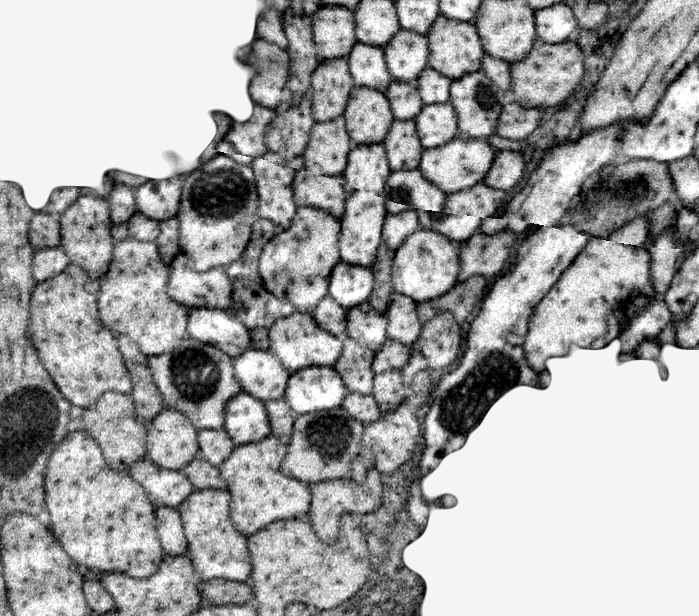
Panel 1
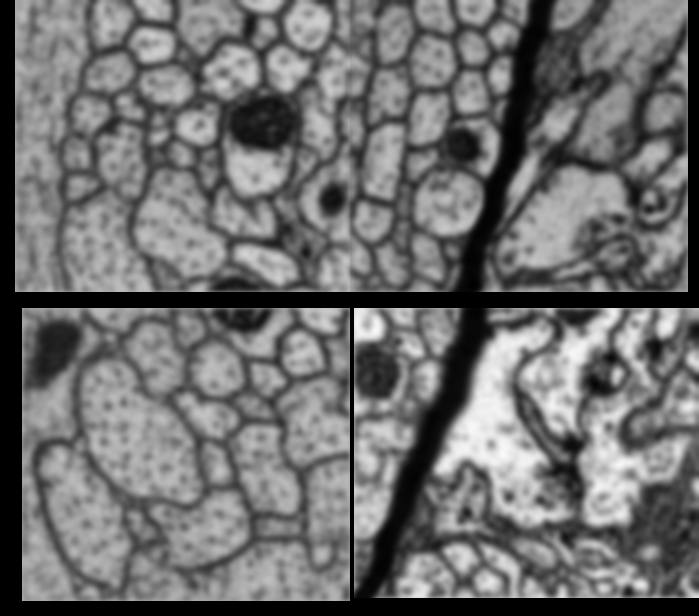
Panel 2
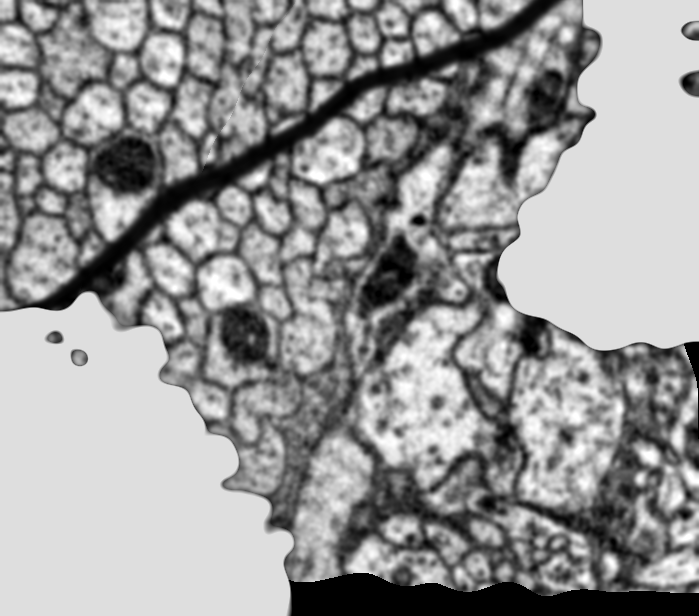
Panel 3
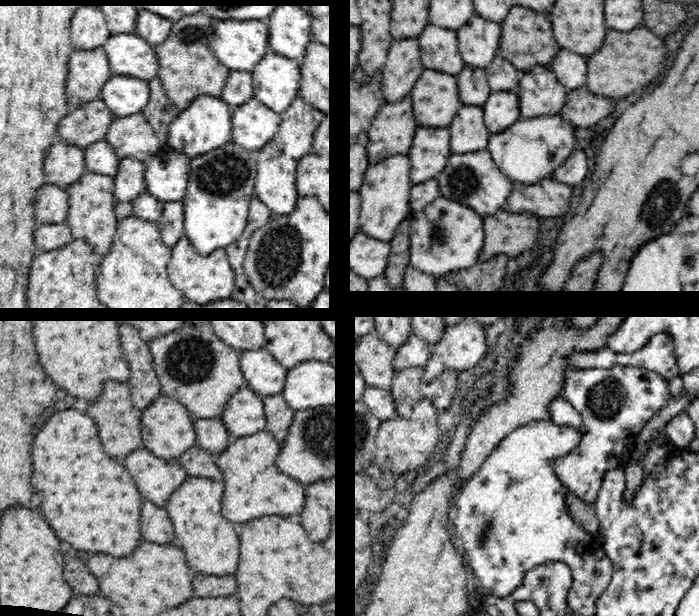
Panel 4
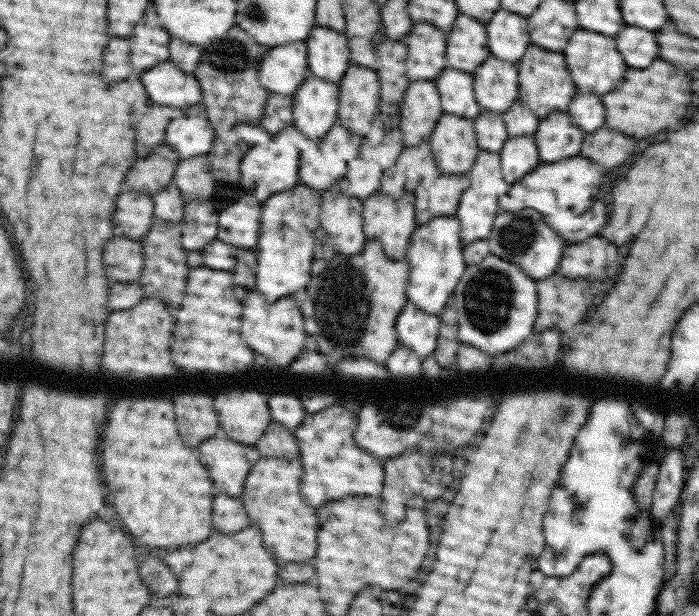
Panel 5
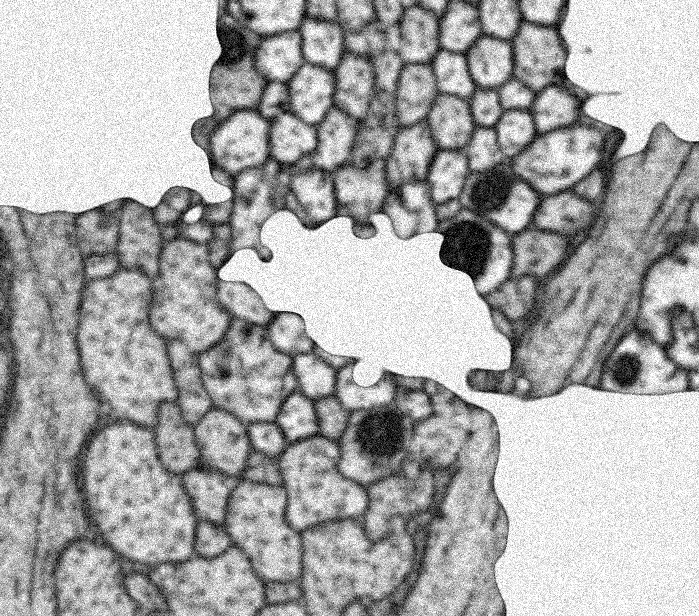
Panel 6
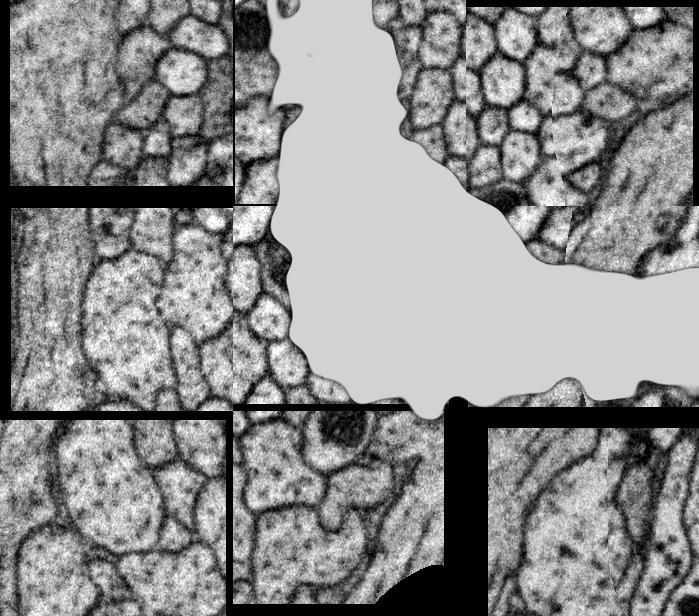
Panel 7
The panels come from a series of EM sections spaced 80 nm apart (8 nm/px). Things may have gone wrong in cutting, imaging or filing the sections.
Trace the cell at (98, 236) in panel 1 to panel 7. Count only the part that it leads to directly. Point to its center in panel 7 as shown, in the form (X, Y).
(152, 232)

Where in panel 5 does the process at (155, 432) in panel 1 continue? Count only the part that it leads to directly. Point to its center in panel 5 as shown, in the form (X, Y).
(244, 413)

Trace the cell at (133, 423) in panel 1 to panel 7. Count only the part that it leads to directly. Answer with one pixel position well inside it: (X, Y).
(156, 444)

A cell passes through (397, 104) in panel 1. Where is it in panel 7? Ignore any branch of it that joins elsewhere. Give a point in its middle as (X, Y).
(492, 125)

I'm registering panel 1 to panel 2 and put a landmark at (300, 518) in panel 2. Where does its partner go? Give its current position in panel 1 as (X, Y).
(254, 585)

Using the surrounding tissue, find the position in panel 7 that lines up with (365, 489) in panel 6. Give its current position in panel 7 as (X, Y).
(318, 474)

